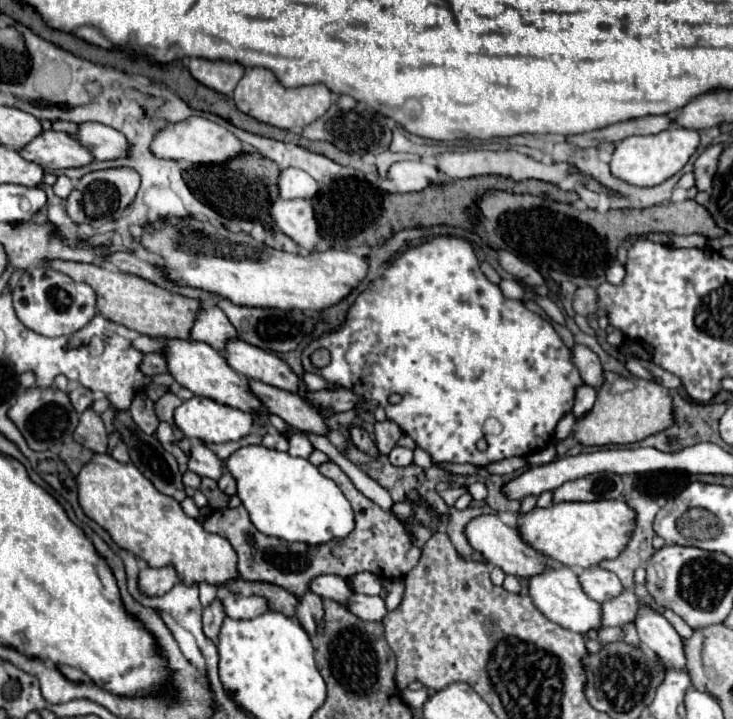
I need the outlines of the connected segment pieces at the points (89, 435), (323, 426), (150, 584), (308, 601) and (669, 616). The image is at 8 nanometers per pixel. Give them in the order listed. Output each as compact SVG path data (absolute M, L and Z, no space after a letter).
M87 409L81 419L79 425L73 433L75 441L81 443L83 447L95 451L95 453L105 453L107 451L107 431L103 421L99 419L97 413L93 413L91 409Z
M249 381L249 387L271 413L279 415L293 429L323 437L329 435L329 427L323 415L315 407L311 407L301 395L293 395L289 391L265 385L261 381Z
M143 567L139 571L139 591L147 597L159 597L165 595L175 583L177 583L177 573L173 567L163 567L163 569L151 569Z
M305 595L305 599L299 601L299 611L297 611L297 619L301 623L301 627L313 635L319 625L323 625L325 621L325 609L323 609L323 601L319 595Z
M665 609L663 611L663 615L665 615L665 619L675 627L675 631L683 637L683 639L689 639L689 637L693 637L693 629L679 617L679 615L675 615L673 611L669 611L669 609Z

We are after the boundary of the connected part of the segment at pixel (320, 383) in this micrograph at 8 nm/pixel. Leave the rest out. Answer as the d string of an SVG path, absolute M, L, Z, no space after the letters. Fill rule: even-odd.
M305 373L303 383L307 385L309 391L323 391L323 389L331 389L331 387L327 387L325 379L323 379L323 377L317 377L315 373Z

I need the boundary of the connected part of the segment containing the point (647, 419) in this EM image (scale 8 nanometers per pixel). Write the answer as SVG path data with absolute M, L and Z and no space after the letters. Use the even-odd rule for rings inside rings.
M631 377L629 379L629 389L627 391L613 391L613 379L609 379L597 393L597 401L593 411L589 411L583 419L577 421L575 425L575 439L581 445L629 445L629 443L639 443L655 433L661 433L675 425L673 417L673 401L669 395L669 389Z

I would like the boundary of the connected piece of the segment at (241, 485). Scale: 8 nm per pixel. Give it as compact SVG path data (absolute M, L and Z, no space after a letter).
M265 445L237 449L225 461L225 469L237 481L237 497L249 511L251 523L263 535L279 537L289 543L325 543L353 531L353 511L341 489L319 473L307 459L291 457Z

